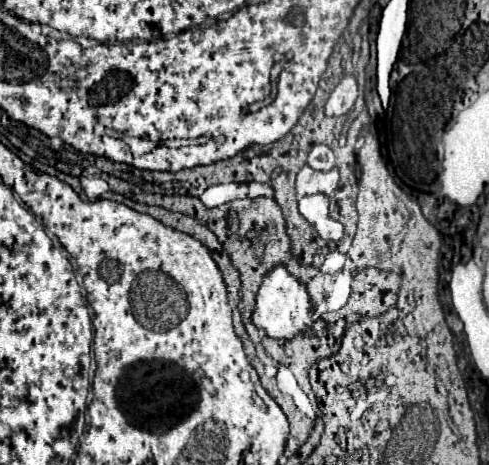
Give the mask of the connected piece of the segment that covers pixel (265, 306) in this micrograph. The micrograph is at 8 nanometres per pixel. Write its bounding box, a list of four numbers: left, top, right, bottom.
[251,267,325,339]

